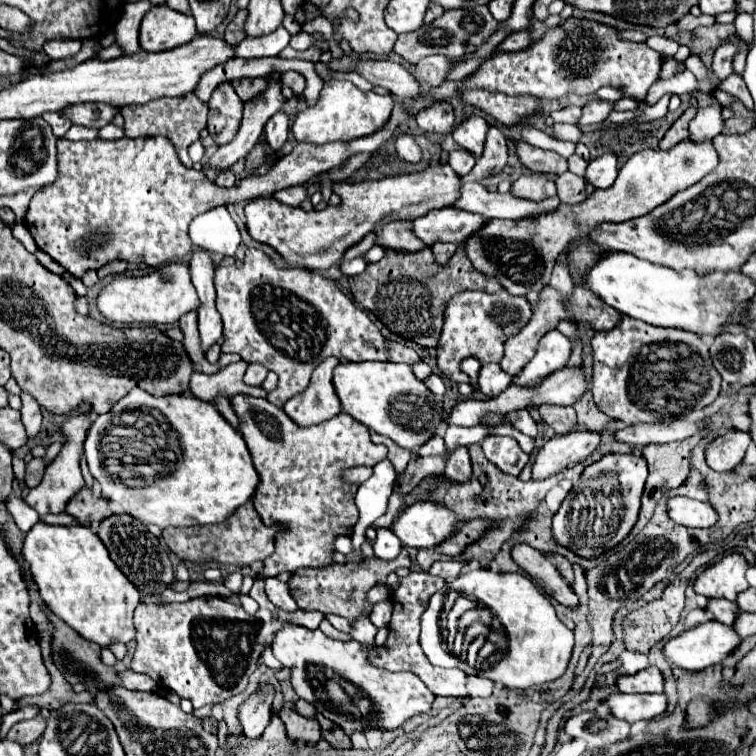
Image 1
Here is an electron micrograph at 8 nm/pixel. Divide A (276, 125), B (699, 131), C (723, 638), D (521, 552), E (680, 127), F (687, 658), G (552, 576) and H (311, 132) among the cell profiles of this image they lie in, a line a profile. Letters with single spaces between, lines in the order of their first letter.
A
B
C F
D G
E
H

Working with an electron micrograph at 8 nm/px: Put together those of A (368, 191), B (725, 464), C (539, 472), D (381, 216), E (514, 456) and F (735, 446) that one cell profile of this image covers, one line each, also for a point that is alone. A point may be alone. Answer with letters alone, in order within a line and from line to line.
A D
B F
C
E

